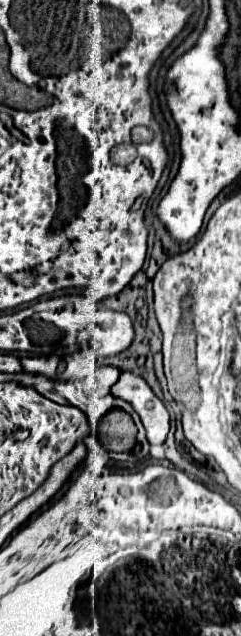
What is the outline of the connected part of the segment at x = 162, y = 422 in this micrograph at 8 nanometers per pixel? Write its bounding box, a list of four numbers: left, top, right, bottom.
[112,373,170,445]

